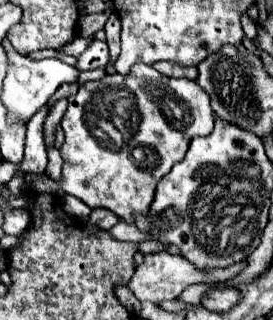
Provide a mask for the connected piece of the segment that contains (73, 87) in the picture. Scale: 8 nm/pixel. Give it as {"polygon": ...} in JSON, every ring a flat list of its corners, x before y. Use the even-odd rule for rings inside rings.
{"polygon":[[64,83,62,84,53,94,53,96,49,99,47,103,50,107,59,99,68,98,71,95,75,95,79,89,79,84,75,83]]}

